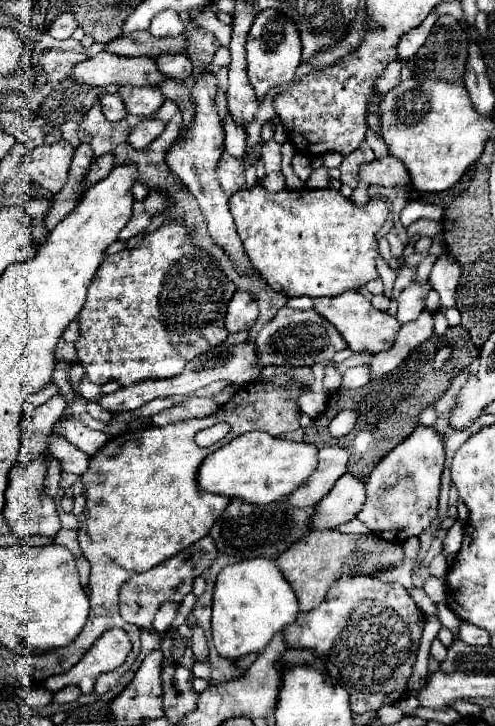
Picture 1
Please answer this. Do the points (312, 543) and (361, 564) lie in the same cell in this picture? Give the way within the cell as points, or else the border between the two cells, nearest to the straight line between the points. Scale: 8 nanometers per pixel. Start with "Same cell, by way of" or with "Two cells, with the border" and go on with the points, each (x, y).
Same cell, by way of (335, 554)

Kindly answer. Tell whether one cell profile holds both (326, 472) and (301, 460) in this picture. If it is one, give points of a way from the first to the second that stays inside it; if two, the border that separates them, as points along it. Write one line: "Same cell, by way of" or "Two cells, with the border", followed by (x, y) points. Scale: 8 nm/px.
Two cells, with the border (284, 500), (295, 492), (299, 486), (302, 486), (306, 479), (316, 470), (319, 449)

